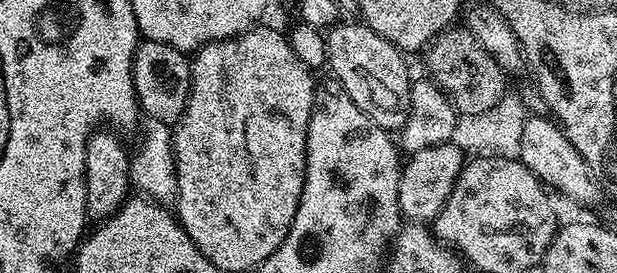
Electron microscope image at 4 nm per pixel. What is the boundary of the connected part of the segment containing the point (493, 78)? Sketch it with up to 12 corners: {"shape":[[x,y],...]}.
{"shape":[[443,29],[422,53],[457,114],[504,97],[506,74],[478,35]]}

